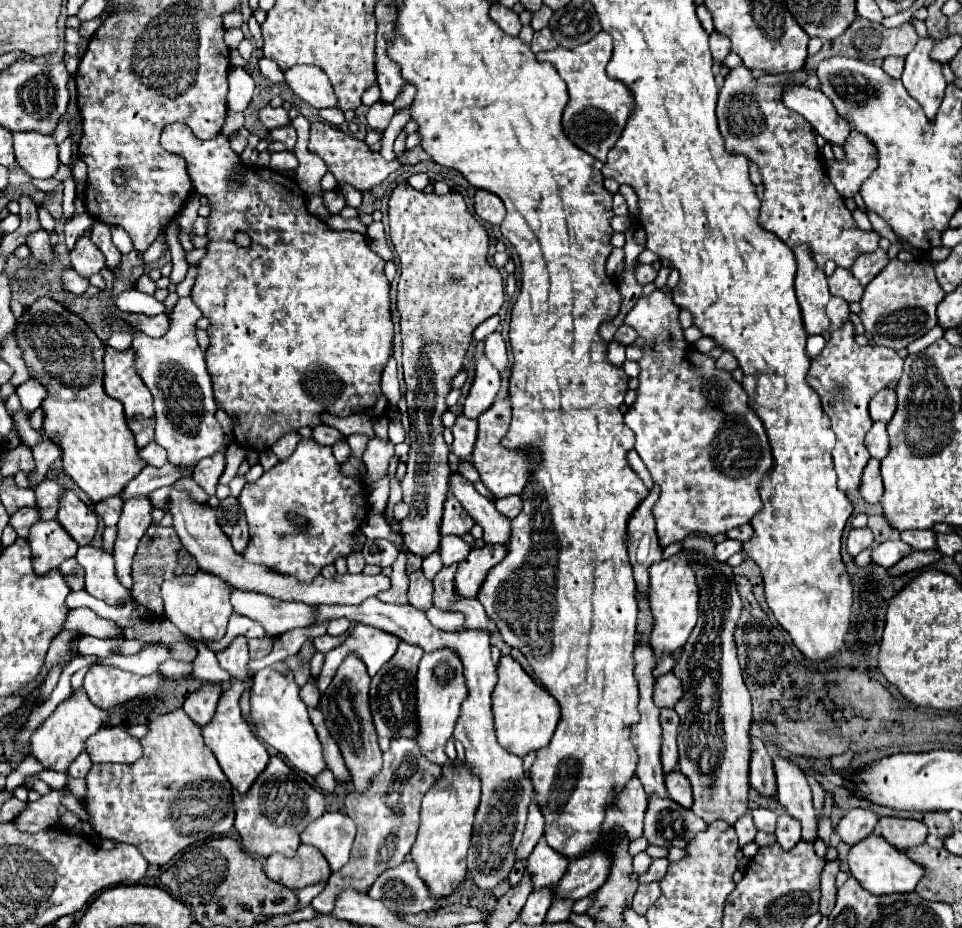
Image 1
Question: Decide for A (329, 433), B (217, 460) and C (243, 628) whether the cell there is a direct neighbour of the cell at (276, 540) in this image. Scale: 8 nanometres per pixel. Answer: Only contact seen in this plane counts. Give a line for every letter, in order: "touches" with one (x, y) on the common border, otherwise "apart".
A: touches (320, 443)
B: apart
C: apart

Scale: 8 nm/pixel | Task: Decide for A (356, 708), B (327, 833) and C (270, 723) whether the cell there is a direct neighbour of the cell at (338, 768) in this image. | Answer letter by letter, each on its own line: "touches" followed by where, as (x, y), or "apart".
A: touches (336, 743)
B: apart
C: touches (317, 736)

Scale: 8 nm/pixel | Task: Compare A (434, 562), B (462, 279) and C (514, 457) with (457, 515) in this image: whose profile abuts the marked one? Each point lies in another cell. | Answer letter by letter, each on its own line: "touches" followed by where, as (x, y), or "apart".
A: apart
B: touches (441, 515)
C: apart

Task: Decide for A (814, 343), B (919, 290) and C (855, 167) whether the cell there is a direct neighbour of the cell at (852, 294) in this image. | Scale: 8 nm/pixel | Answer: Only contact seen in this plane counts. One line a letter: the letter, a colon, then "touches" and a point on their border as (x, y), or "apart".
A: apart
B: touches (861, 295)
C: apart

